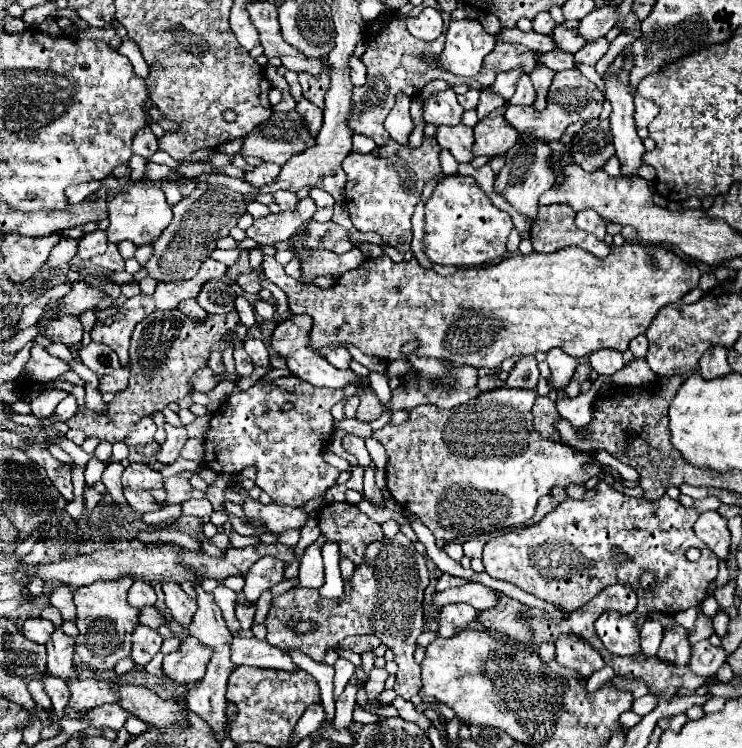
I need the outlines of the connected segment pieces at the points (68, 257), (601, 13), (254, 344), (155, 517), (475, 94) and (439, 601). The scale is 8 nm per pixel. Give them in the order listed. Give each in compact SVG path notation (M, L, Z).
M62 239L57 246L53 248L46 262L46 268L49 270L65 270L77 251L79 239Z
M603 6L603 8L595 8L589 16L585 16L579 24L579 32L581 36L589 40L597 40L601 36L607 36L607 32L617 24L619 16L617 16L617 6Z
M249 338L249 340L245 340L243 348L247 350L247 354L251 356L255 366L269 366L269 350L267 350L267 346L261 340Z
M165 504L161 510L151 512L151 514L145 514L143 520L145 520L147 524L155 524L155 522L159 522L159 520L177 518L177 516L181 516L181 504Z
M469 90L467 94L459 96L459 104L461 104L465 110L477 108L477 102L479 102L479 90Z
M469 582L469 584L463 584L459 588L447 588L443 592L437 592L433 596L433 602L437 608L441 608L449 602L467 602L477 612L481 612L481 610L489 610L489 608L497 606L499 598L491 588L487 588L479 582Z

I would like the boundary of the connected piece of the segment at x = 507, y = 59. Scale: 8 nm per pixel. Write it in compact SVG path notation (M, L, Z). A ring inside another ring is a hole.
M497 42L495 48L485 56L483 68L479 74L473 76L475 82L479 82L483 88L491 86L495 76L499 72L513 70L517 66L523 66L525 72L533 72L533 66L537 66L539 60L535 58L535 52L521 44L509 44L509 42Z

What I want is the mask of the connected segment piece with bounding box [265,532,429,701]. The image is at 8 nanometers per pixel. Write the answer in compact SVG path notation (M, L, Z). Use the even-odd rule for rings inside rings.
M399 532L395 538L383 538L369 544L369 548L365 550L365 560L357 564L351 576L351 586L345 588L343 598L321 598L319 588L293 588L273 598L271 610L265 620L267 642L281 650L301 650L315 662L323 662L325 652L329 648L335 648L345 636L375 634L383 644L389 646L399 666L393 690L397 692L397 696L410 701L421 688L421 666L415 664L413 652L417 636L423 632L423 592L427 586L429 570L425 566L425 558L415 550L413 542ZM291 618L317 618L317 630L313 630L313 634L297 636L285 626L285 622L289 622Z

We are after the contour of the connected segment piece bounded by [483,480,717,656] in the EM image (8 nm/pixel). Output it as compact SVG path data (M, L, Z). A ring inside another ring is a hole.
M601 480L591 500L565 500L539 524L515 528L489 540L483 550L483 564L491 578L511 582L565 612L585 606L605 586L617 582L631 584L639 590L639 606L635 612L627 616L607 612L595 622L597 634L611 654L631 656L639 652L637 618L647 616L651 610L673 616L699 606L717 576L717 558L709 550L701 550L701 540L693 532L697 518L699 514L693 508L681 506L667 494L659 500L631 498ZM689 548L701 550L697 562L687 560L685 552ZM645 572L653 572L657 578L651 590L639 584Z

